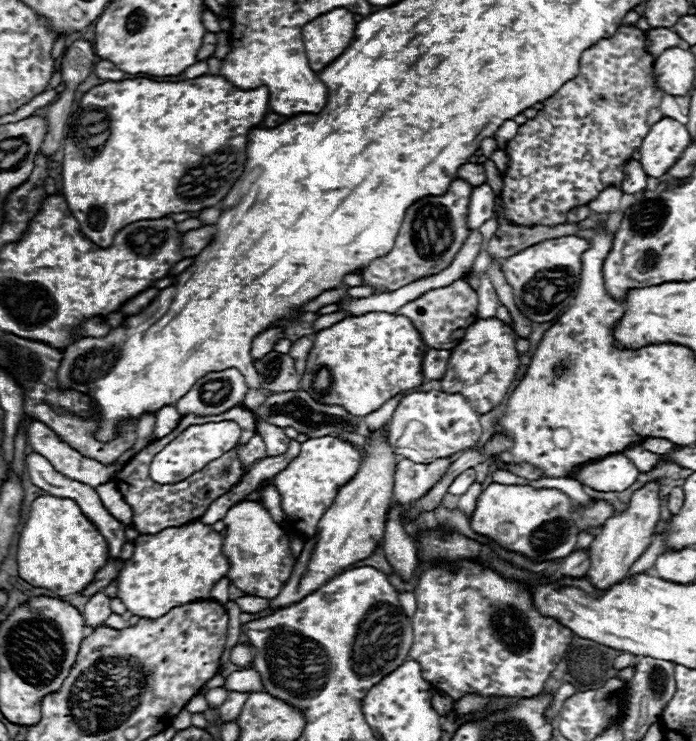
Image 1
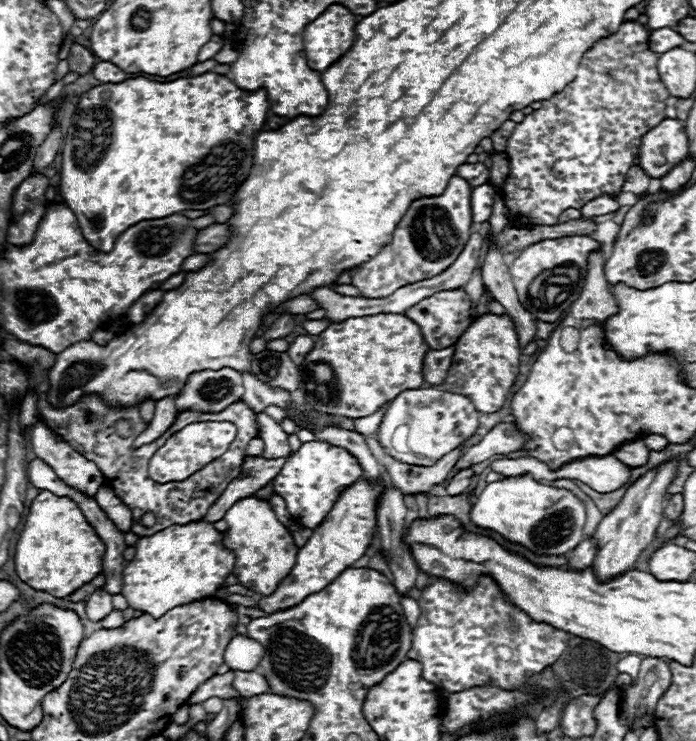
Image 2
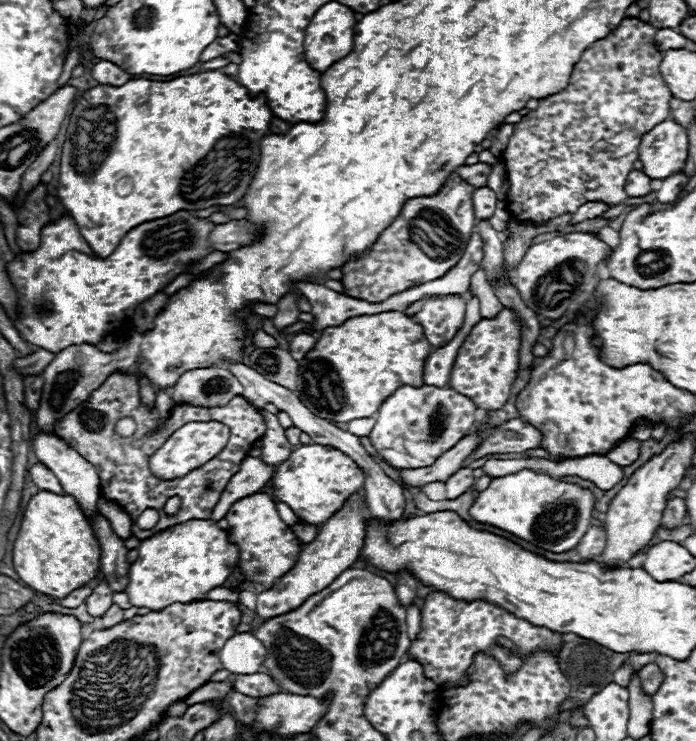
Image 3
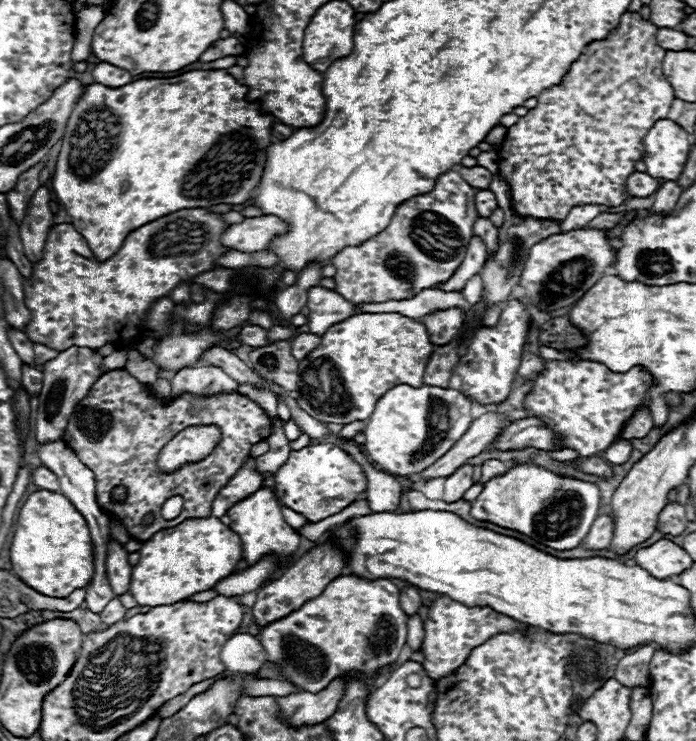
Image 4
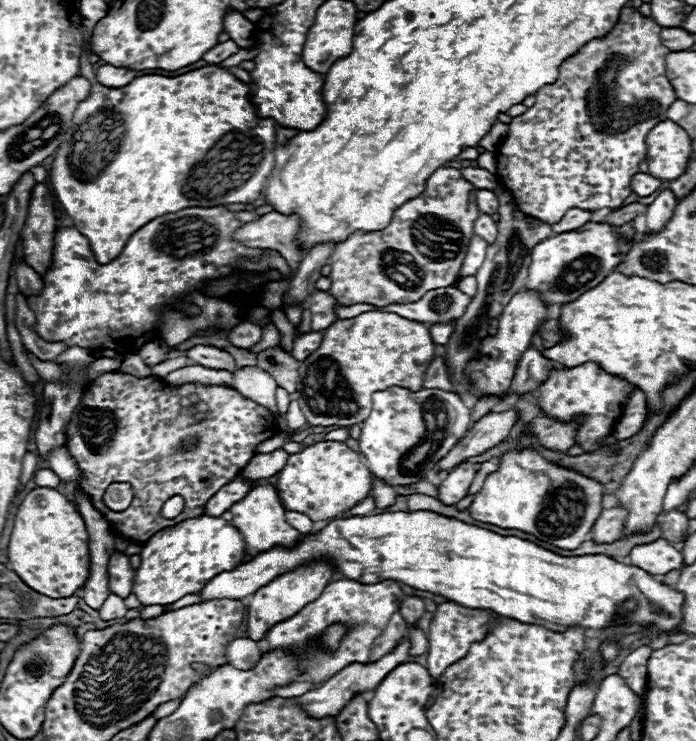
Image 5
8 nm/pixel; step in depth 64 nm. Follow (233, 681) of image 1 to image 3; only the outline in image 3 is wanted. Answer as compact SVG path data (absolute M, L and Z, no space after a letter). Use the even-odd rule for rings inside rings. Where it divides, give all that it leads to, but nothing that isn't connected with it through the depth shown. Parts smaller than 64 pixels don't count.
M262 672L236 674L234 676L234 690L244 694L244 696L252 696L252 698L270 696L270 694L278 694L280 692L276 682L272 682L272 678L268 678L268 674L262 674Z

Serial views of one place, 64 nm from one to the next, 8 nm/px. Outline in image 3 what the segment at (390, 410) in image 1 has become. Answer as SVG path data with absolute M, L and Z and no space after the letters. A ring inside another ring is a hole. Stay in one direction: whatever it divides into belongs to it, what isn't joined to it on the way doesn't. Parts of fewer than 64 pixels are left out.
M370 416L370 418L358 418L358 420L352 420L352 422L348 424L346 430L348 430L350 434L356 434L356 436L368 436L374 424L376 424L376 416Z

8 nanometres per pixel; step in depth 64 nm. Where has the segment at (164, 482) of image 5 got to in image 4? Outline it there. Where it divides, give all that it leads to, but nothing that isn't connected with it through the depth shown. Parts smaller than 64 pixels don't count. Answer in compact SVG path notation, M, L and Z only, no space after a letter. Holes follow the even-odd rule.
M110 370L98 380L98 386L92 388L92 394L72 412L64 430L64 442L94 472L98 506L122 518L128 534L144 542L158 530L172 528L188 518L208 518L214 498L250 458L250 448L268 438L270 424L270 416L256 402L238 392L216 398L192 398L184 394L162 404L126 370ZM198 424L216 424L222 428L222 442L218 448L208 458L182 466L176 474L162 474L154 464L158 452L182 428ZM114 486L126 488L126 500L122 504L114 504L110 498ZM178 494L184 498L182 514L174 520L164 520L160 514L162 504ZM146 512L154 514L152 526L142 526L142 516Z

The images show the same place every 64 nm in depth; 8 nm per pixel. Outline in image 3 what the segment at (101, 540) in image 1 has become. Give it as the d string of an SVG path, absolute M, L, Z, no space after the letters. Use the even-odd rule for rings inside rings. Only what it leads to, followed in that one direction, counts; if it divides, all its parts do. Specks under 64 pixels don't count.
M42 490L32 496L26 506L22 528L12 550L12 562L26 586L40 594L66 598L72 590L82 588L98 576L100 552L100 542L88 518L78 508L78 502L72 496L58 496Z

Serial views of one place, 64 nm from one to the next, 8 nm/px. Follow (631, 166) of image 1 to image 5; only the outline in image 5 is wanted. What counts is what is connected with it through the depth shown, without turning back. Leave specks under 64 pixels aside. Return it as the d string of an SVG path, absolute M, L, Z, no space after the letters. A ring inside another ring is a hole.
M642 172L634 174L632 180L630 180L630 188L632 188L632 192L638 194L640 198L654 194L654 192L660 188L660 184L662 184L662 180L654 178L654 176L650 176L650 174L642 174Z

